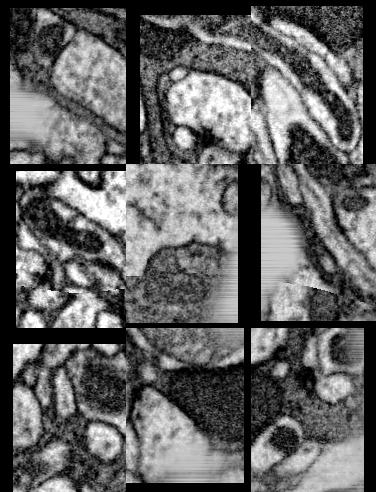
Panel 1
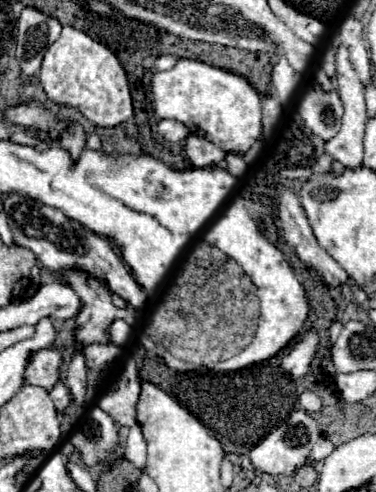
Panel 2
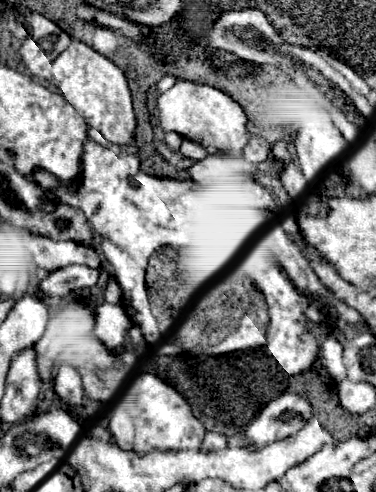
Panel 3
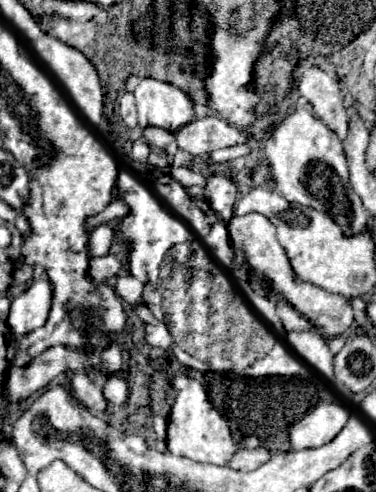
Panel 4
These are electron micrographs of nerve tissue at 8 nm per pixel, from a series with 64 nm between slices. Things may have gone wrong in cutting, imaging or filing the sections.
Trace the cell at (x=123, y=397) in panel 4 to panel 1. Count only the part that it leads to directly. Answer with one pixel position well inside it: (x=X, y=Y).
(x=102, y=441)

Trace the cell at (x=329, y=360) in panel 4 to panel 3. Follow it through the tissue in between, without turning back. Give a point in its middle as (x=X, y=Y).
(x=331, y=352)

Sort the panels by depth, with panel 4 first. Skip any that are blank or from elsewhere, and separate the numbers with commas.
4, 3, 1, 2

